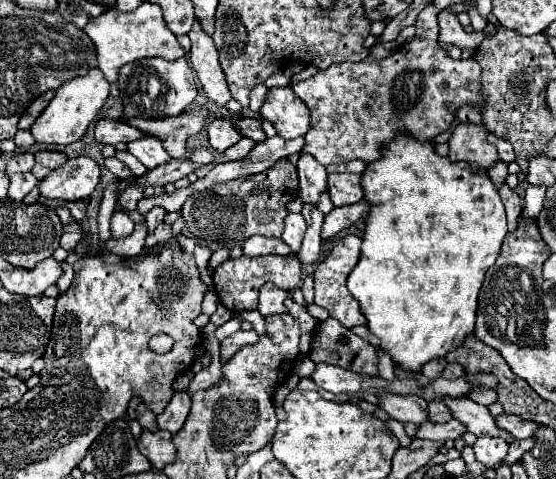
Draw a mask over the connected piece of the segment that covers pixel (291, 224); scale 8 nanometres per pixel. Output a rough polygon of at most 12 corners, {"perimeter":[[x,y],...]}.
{"perimeter":[[302,213],[284,221],[282,241],[298,253],[306,221]]}

